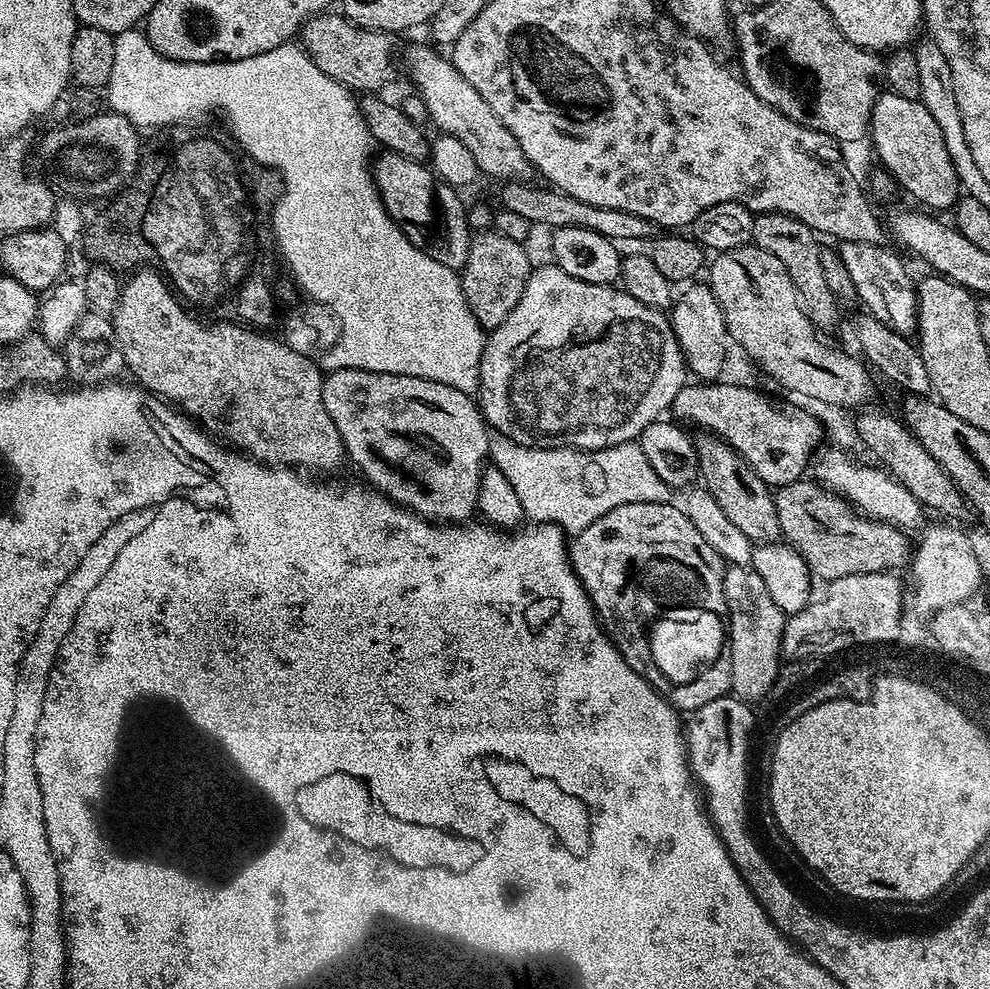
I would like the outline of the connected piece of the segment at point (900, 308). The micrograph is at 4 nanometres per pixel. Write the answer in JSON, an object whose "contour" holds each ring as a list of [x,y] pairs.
{"contour":[[[843,242],[838,248],[842,262],[846,266],[846,271],[850,274],[850,278],[854,281],[854,290],[856,291],[856,299],[862,305],[865,304],[867,311],[880,320],[893,332],[903,334],[911,334],[917,331],[916,323],[916,289],[914,280],[908,277],[908,272],[904,269],[904,264],[888,249],[884,244],[871,244],[870,242]]]}

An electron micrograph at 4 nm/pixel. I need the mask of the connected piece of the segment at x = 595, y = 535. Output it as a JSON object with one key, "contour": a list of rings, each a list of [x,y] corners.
{"contour":[[[630,502],[626,506],[614,506],[614,510],[590,522],[586,530],[575,533],[570,540],[568,558],[591,599],[597,620],[624,660],[633,666],[638,666],[642,659],[647,659],[648,627],[663,610],[688,605],[719,614],[728,611],[724,597],[726,561],[702,538],[697,527],[684,513],[683,507],[676,505],[675,508],[674,504]]]}

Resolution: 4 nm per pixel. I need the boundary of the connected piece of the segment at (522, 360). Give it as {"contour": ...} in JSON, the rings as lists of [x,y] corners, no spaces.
{"contour":[[[547,262],[533,267],[528,275],[526,290],[522,290],[522,298],[518,298],[518,306],[510,310],[504,324],[491,329],[484,341],[484,353],[480,359],[480,375],[478,377],[478,403],[484,419],[488,421],[493,433],[513,440],[516,444],[531,448],[581,448],[587,452],[602,450],[610,446],[627,444],[635,441],[657,418],[663,417],[671,409],[678,390],[686,383],[686,365],[684,355],[678,346],[678,338],[672,329],[671,319],[661,309],[651,308],[628,292],[610,284],[591,284],[578,278],[570,278],[566,270],[562,270],[554,262]]]}

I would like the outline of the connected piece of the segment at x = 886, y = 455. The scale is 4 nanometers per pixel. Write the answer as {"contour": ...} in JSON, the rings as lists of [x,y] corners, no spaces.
{"contour":[[[860,410],[855,413],[856,428],[860,444],[868,447],[870,451],[876,455],[875,463],[883,468],[892,479],[897,480],[902,486],[906,486],[906,490],[910,490],[910,494],[914,494],[914,498],[925,509],[933,508],[936,512],[945,512],[945,517],[954,518],[960,512],[960,507],[965,507],[966,501],[961,496],[960,491],[956,489],[956,484],[942,470],[942,466],[938,466],[938,462],[934,462],[934,458],[930,458],[930,454],[926,454],[926,450],[917,440],[912,437],[903,421],[895,415],[891,416],[888,412],[868,412],[872,410]]]}

